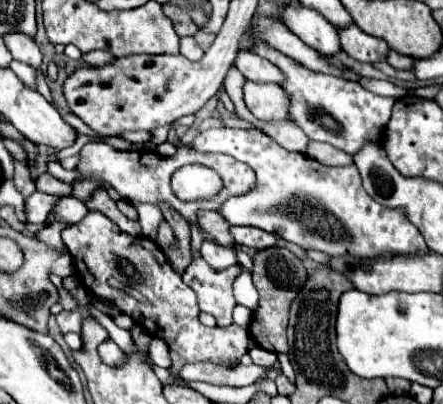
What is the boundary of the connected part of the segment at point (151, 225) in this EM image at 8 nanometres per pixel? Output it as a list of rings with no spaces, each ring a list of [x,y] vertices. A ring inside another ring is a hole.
[[[135,204],[135,208],[139,212],[139,224],[143,228],[143,236],[155,240],[161,220],[165,220],[163,212],[159,210],[159,206],[151,206],[151,204]]]

